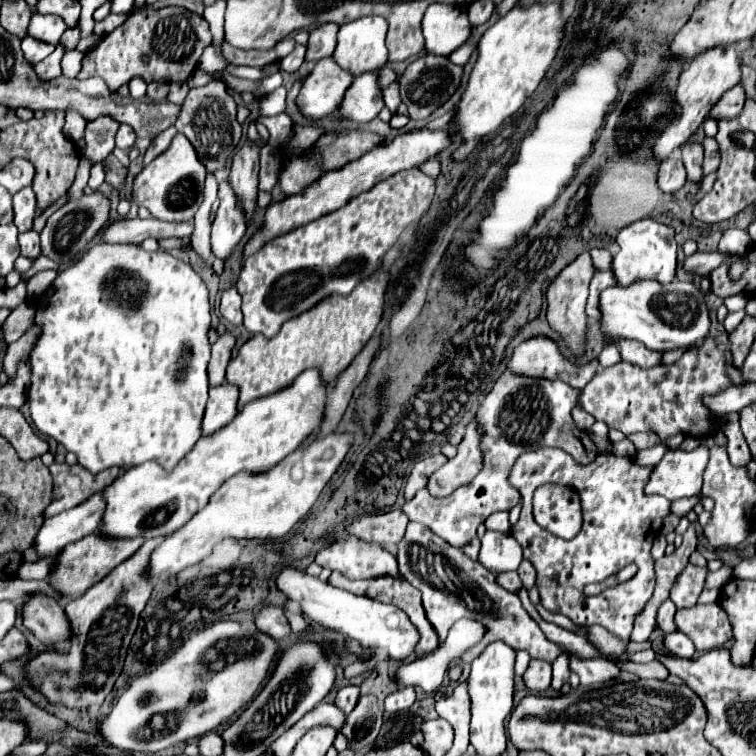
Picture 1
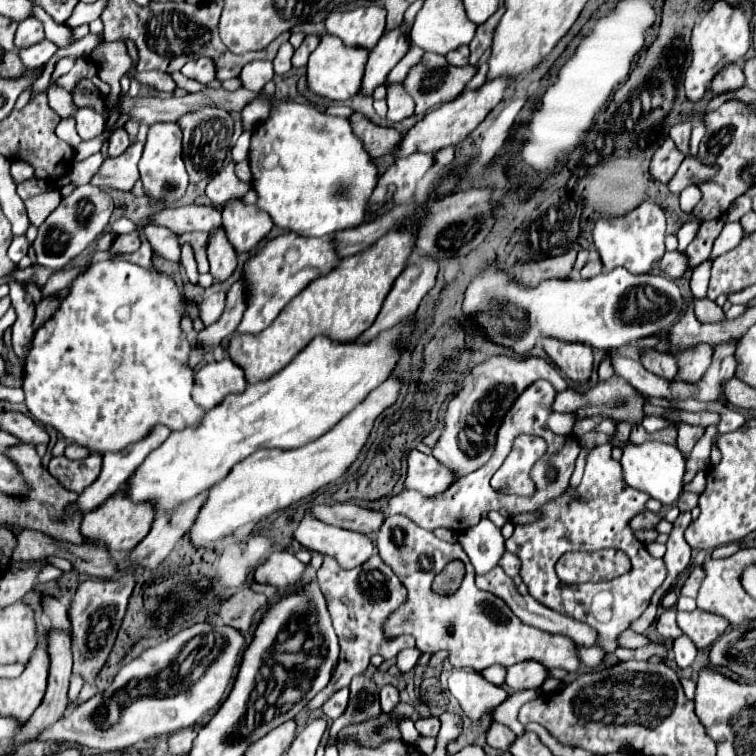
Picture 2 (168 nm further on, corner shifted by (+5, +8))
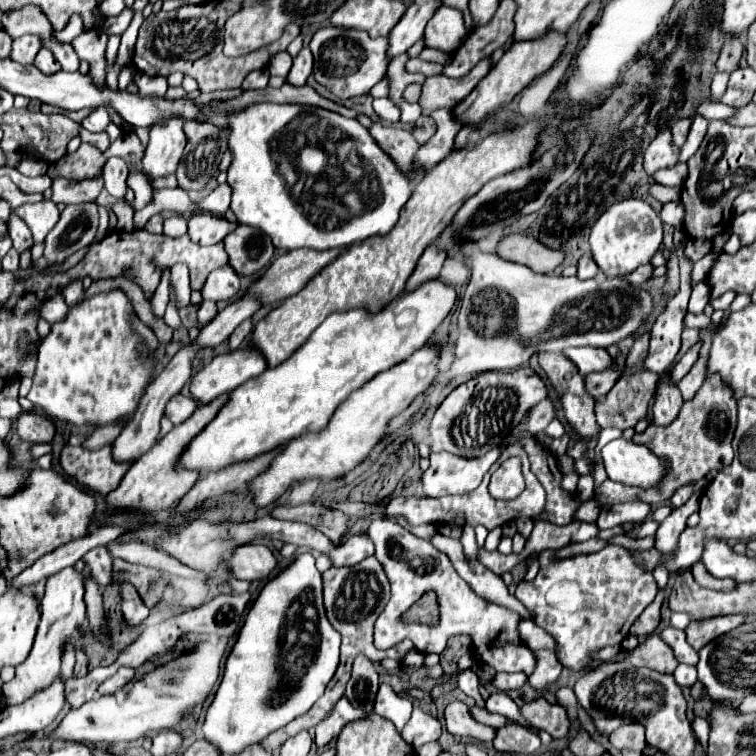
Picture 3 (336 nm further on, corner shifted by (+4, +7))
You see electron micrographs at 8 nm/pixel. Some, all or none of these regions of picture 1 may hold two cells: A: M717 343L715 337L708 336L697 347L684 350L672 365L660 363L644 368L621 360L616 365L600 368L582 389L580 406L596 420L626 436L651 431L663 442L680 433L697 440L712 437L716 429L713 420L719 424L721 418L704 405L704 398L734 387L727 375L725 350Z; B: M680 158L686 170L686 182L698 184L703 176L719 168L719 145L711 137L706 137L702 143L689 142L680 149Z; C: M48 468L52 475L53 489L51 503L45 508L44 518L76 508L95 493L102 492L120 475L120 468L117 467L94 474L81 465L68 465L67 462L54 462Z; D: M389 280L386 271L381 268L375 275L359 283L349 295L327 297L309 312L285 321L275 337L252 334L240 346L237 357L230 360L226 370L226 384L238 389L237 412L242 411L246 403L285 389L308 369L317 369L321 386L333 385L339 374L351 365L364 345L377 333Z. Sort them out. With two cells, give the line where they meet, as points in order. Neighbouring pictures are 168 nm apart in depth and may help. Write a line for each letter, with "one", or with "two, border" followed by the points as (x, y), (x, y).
A: one
B: two, border (702, 143), (702, 173), (704, 175)
C: one
D: one

